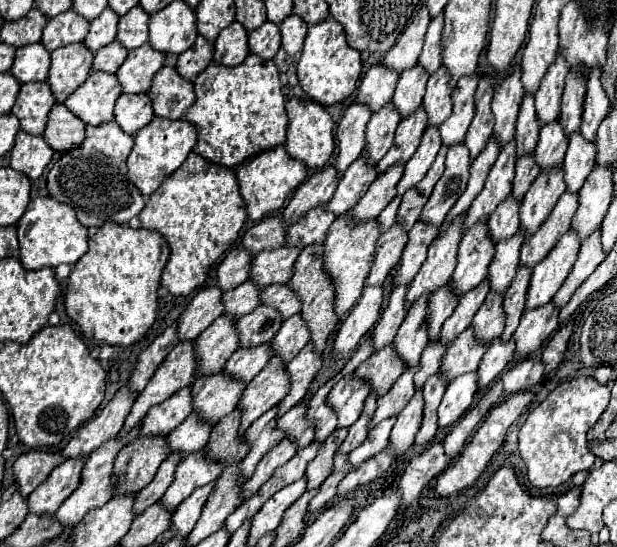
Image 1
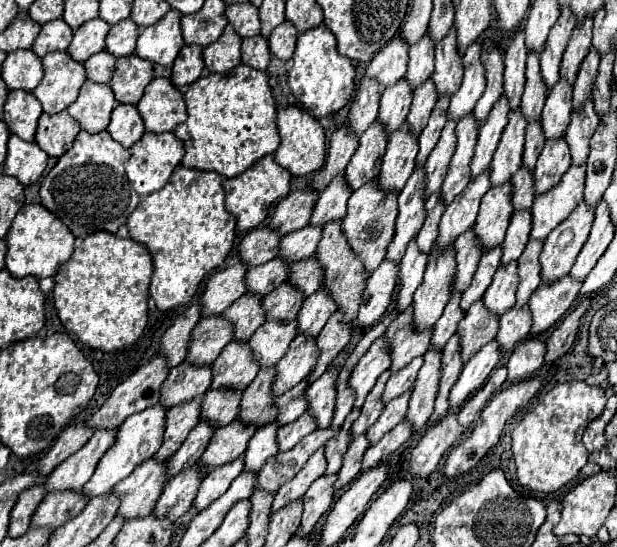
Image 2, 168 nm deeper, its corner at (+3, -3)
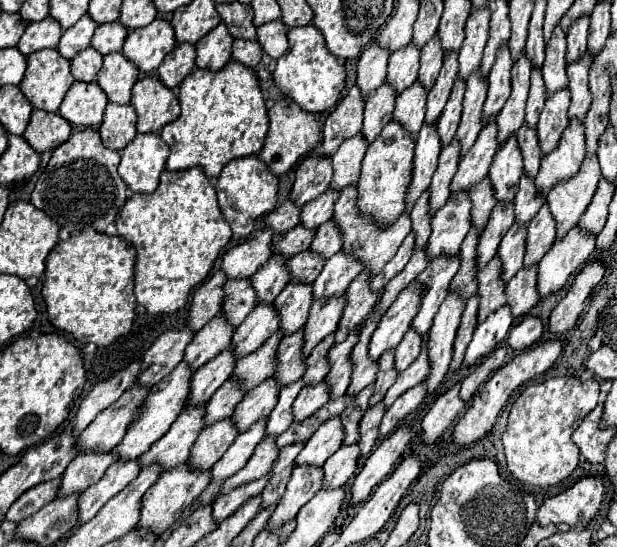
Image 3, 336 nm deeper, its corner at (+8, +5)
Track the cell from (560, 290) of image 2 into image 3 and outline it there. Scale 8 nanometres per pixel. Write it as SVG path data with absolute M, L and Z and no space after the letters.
M576 224L562 240L552 244L538 264L538 292L542 298L564 288L570 274L584 266L594 254L594 242L596 236L588 230L580 230Z

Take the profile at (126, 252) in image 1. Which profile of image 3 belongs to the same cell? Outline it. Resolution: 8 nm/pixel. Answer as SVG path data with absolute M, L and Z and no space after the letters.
M86 228L80 234L70 236L66 242L58 242L46 258L46 274L42 286L42 298L46 302L48 320L52 322L52 326L74 336L80 344L88 344L92 340L96 346L110 346L120 336L126 336L136 316L134 314L136 298L132 290L134 262L136 262L134 246L130 246L120 236L98 234L92 228Z

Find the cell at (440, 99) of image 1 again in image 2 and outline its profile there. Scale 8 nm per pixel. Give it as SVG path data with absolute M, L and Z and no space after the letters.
M455 28L435 46L435 72L431 76L437 98L439 96L453 96L459 90L463 76L461 56L455 50Z

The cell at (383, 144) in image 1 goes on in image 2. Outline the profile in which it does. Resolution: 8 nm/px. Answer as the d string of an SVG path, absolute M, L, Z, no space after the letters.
M399 80L395 86L383 90L377 120L383 124L387 138L405 122L405 116L411 106L411 96L413 92L405 80Z

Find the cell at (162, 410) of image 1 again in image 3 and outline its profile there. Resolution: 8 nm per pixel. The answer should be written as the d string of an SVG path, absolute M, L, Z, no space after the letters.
M222 314L214 316L214 320L210 320L202 330L198 330L194 340L188 344L184 362L190 368L198 370L208 360L218 356L232 342L234 330L236 328L226 320L226 316L222 316Z

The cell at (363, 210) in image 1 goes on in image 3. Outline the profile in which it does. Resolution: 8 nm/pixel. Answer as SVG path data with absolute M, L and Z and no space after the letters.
M418 80L406 88L396 100L396 110L394 110L394 120L402 124L412 136L416 136L424 124L424 114L426 114L426 96L428 90L418 84Z

